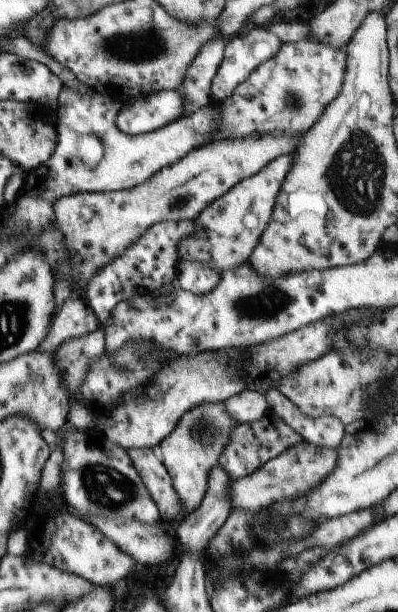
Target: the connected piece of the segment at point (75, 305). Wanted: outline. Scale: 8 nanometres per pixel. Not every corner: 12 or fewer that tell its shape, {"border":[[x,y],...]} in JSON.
{"border":[[75,296],[60,306],[34,350],[53,353],[61,343],[97,330],[98,320]]}

